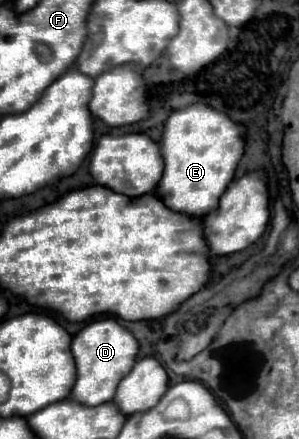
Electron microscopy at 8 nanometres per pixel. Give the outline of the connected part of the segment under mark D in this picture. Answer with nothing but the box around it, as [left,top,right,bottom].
[70,318,140,406]

